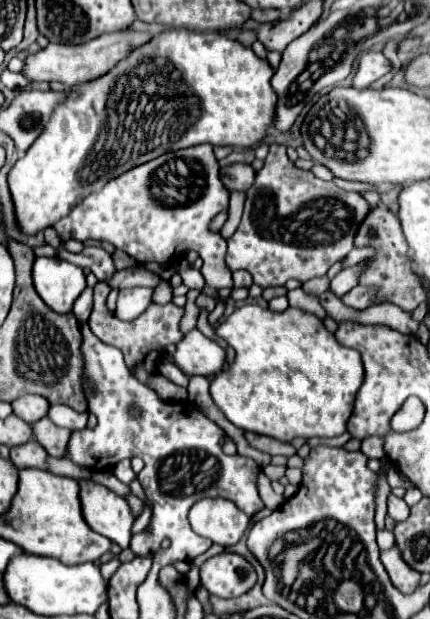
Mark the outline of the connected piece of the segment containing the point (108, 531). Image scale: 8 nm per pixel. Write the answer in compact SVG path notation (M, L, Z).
M78 480L82 516L88 526L116 542L120 548L130 546L130 528L134 524L128 502L92 480Z

